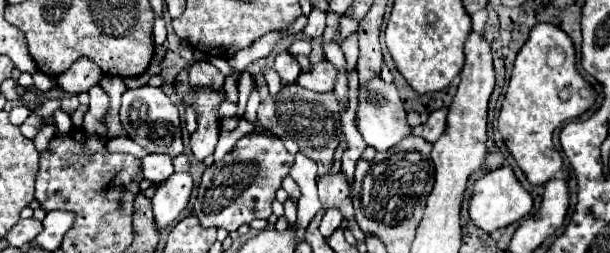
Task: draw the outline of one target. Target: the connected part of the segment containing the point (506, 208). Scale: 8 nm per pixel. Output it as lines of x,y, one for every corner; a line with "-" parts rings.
510,166
496,168
476,180
474,184
474,196
470,202
470,218
476,226
480,226
486,232
494,232
498,228
506,228
514,224
516,220
524,218
532,210
532,196
524,190
524,186
514,176
514,170

